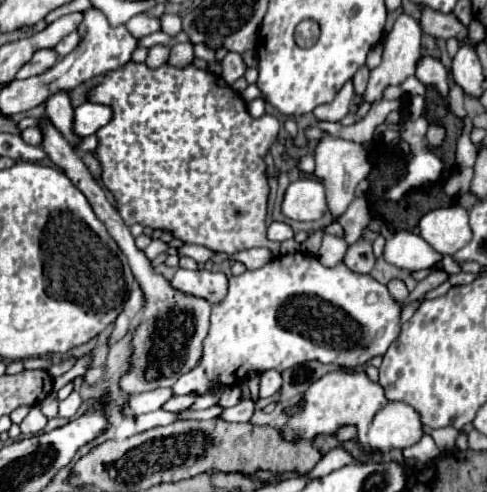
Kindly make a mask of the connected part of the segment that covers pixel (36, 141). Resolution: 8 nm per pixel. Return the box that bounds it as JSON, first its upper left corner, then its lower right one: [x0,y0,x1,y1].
[21,128,41,146]

